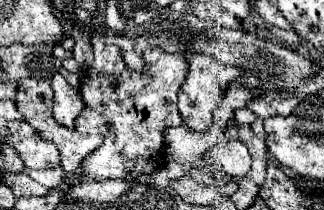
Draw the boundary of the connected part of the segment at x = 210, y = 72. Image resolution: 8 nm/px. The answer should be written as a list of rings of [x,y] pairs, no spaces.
[[[188,56],[188,64],[190,64],[188,76],[178,92],[178,110],[184,120],[184,126],[188,126],[192,132],[206,132],[212,124],[214,110],[220,106],[226,90],[230,88],[230,82],[240,76],[240,68],[224,66],[216,62],[212,56],[204,56],[200,60],[194,60],[194,56]]]

